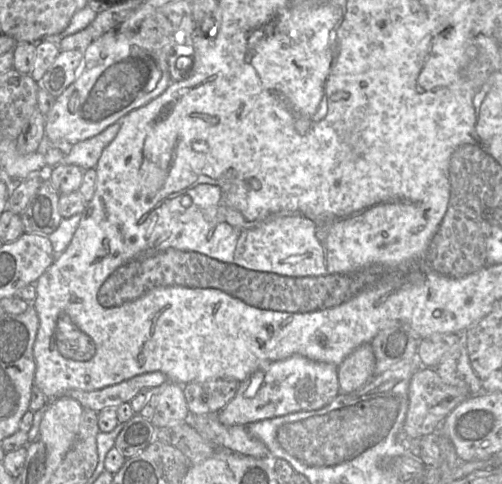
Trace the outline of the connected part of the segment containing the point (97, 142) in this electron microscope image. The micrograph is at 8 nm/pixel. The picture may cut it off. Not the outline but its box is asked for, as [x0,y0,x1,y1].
[60,120,121,171]

